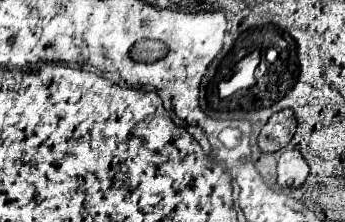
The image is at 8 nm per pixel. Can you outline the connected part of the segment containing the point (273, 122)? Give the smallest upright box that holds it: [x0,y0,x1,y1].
[259,109,295,153]

